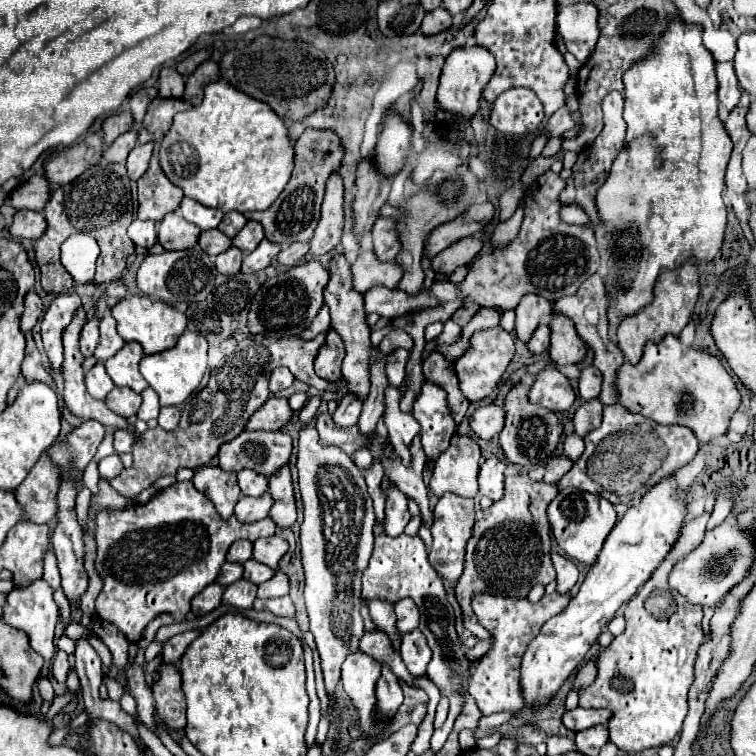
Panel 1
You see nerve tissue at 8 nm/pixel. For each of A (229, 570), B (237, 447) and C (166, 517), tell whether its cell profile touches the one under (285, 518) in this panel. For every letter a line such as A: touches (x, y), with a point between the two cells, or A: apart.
A: apart
B: touches (277, 469)
C: touches (273, 520)

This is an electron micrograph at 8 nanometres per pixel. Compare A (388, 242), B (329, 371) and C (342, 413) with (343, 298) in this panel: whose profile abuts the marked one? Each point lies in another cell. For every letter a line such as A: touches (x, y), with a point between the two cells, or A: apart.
A: apart
B: touches (344, 350)
C: touches (355, 396)

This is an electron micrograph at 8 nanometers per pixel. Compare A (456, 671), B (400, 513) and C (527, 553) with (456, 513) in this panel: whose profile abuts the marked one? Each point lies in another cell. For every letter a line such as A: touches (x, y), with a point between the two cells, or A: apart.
A: touches (435, 569)
B: apart
C: touches (464, 553)

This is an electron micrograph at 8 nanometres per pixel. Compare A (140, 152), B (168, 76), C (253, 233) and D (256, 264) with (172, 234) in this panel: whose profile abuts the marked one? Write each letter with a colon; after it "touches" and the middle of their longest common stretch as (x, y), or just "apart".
A: apart
B: apart
C: apart
D: apart

